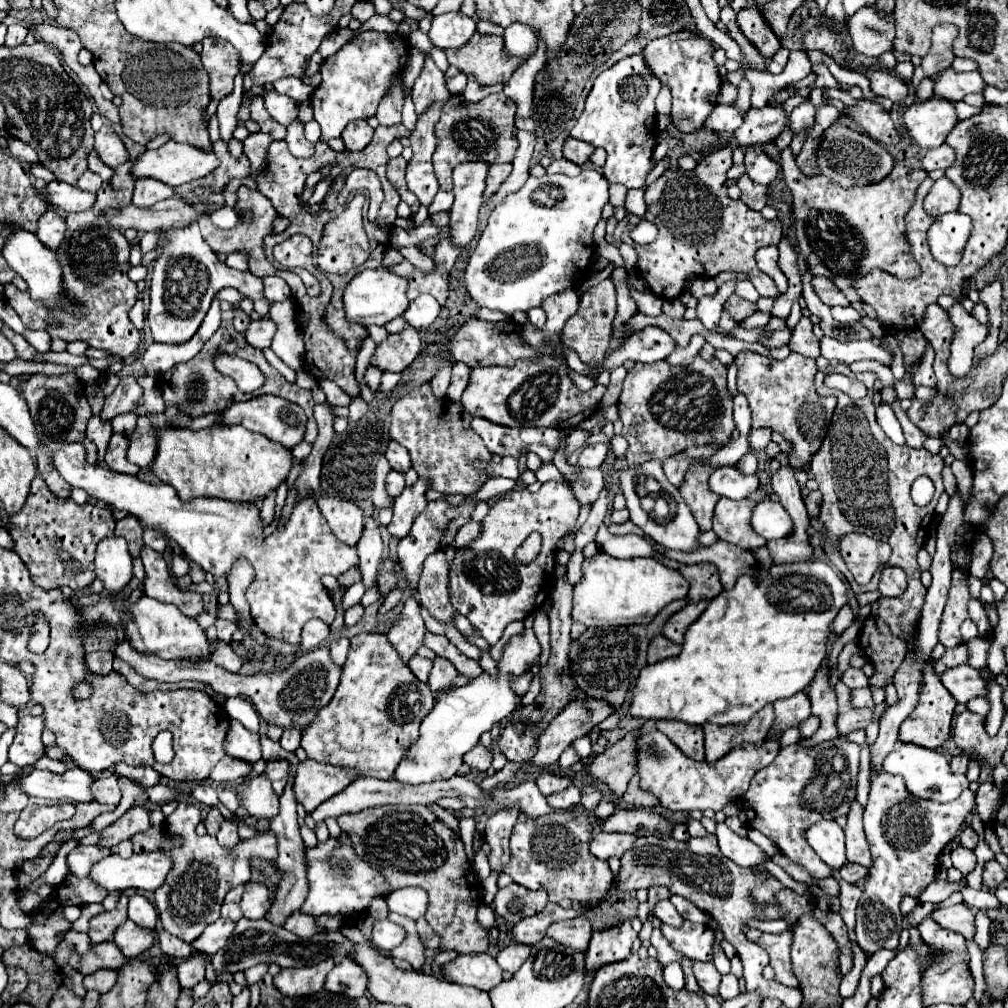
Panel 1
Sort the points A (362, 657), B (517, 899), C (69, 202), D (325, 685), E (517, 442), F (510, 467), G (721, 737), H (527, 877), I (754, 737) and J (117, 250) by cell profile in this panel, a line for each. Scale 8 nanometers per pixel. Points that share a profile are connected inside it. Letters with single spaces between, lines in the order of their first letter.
A
B
C
D
E
F
G I
H
J

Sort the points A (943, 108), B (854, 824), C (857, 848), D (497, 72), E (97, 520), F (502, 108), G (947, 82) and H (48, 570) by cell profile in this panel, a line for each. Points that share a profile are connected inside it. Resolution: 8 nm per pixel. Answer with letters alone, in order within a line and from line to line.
A
B C
D
E H
F
G

